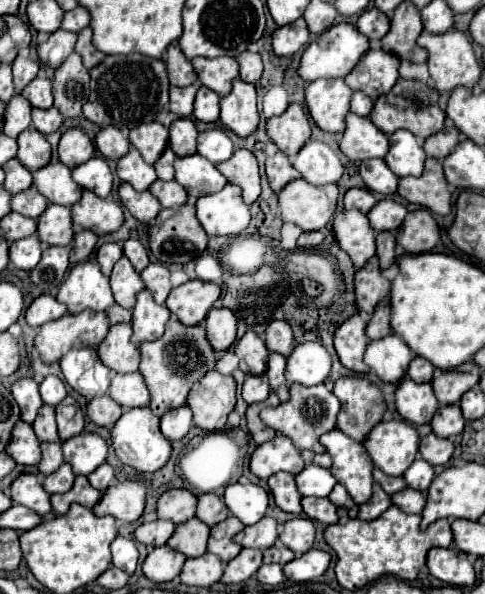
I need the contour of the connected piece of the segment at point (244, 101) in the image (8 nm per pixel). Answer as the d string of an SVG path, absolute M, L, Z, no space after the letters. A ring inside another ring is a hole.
M235 79L227 97L221 97L219 121L239 137L247 137L257 129L259 113L255 105L255 85Z

